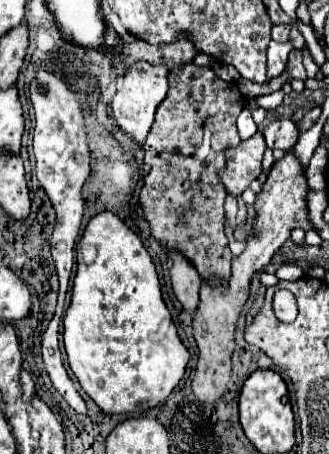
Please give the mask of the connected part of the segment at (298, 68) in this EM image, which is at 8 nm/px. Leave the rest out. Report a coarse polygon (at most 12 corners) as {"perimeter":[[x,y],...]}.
{"perimeter":[[290,51],[286,73],[294,79],[306,79],[302,53]]}

